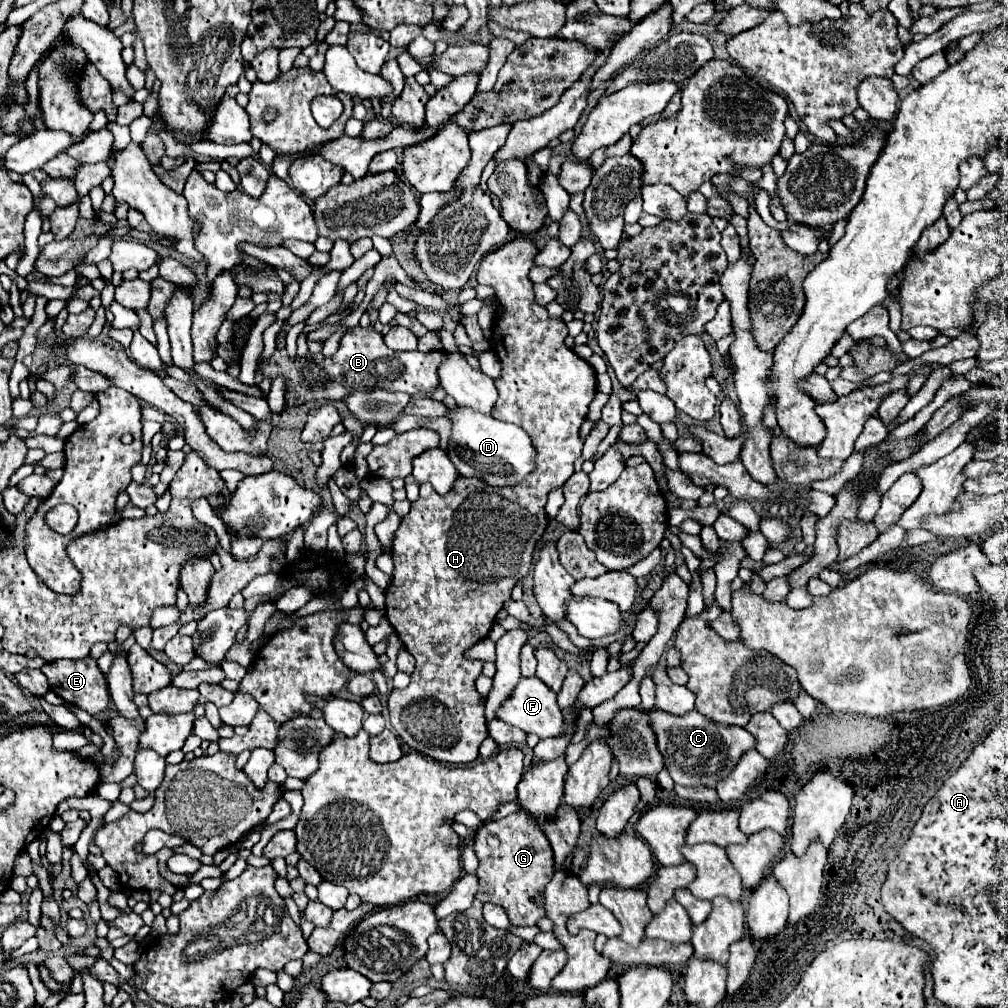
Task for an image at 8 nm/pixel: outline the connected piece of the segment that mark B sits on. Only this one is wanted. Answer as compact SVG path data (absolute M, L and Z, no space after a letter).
M374 326L350 328L340 338L340 348L334 356L326 358L322 354L306 354L290 358L282 348L274 352L270 358L262 358L258 368L264 378L276 380L278 376L286 376L286 406L300 406L314 400L344 400L352 390L370 390L382 388L388 392L408 392L412 396L428 396L434 388L438 388L438 366L444 360L444 352L394 352L390 350L382 334L374 330Z

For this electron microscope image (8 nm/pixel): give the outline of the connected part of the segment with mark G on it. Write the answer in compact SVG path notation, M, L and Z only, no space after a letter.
M526 812L508 814L496 822L484 822L476 830L474 852L478 856L476 876L480 882L476 898L502 906L514 926L534 926L544 912L544 886L554 876L554 854L540 824L534 824Z

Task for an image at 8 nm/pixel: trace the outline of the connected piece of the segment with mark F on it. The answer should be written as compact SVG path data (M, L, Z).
M536 676L530 678L520 678L520 682L514 686L514 692L504 700L502 708L498 708L498 718L504 720L510 726L516 726L520 730L528 732L536 732L542 740L550 738L550 736L560 736L564 732L564 720L562 720L562 712L556 704L556 694Z

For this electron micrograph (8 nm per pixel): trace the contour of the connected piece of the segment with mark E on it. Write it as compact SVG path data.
M90 656L82 658L82 660L54 660L54 662L46 662L40 668L50 684L50 690L54 694L58 694L64 702L74 704L82 710L86 710L88 714L98 714L104 712L108 708L108 682L106 676L100 672L96 660L92 660Z

